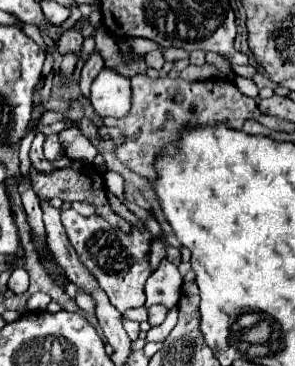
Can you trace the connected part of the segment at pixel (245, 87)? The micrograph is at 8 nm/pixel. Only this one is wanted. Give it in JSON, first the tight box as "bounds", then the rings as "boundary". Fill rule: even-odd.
{"bounds":[234,77,259,98],"boundary":[[[236,77],[234,83],[240,92],[248,97],[256,98],[259,94],[259,88],[252,81],[252,79]]]}

